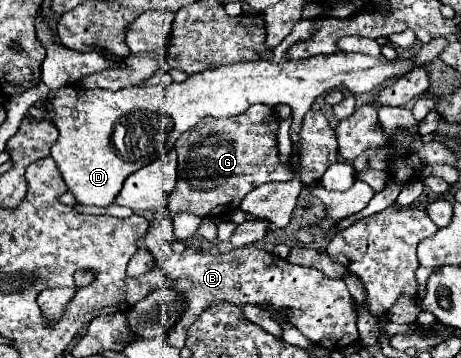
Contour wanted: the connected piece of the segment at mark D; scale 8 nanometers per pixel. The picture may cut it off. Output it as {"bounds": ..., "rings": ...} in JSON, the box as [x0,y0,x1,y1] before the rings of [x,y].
{"bounds":[49,52,417,206],"rings":[[[335,52],[327,56],[287,60],[279,64],[265,60],[229,64],[193,74],[181,84],[171,82],[169,86],[131,86],[117,92],[101,88],[85,90],[79,86],[63,86],[49,98],[55,110],[53,124],[59,130],[59,138],[51,146],[51,156],[59,172],[63,174],[69,192],[81,204],[109,206],[117,198],[129,174],[161,158],[167,148],[173,150],[177,138],[205,116],[231,118],[243,114],[253,104],[289,104],[293,117],[289,131],[292,141],[291,160],[295,170],[299,170],[297,142],[301,120],[311,110],[317,96],[341,86],[351,94],[371,92],[383,86],[387,80],[397,80],[409,74],[409,70],[413,68],[417,68],[415,58],[387,60],[385,56],[371,58],[365,54]]]}

